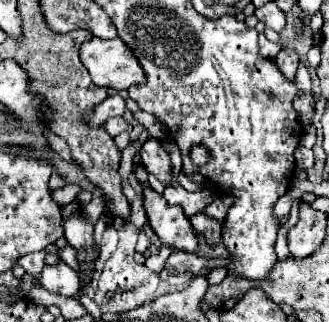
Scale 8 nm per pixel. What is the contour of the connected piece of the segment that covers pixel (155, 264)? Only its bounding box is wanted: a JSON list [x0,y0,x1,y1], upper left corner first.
[146,246,172,272]

